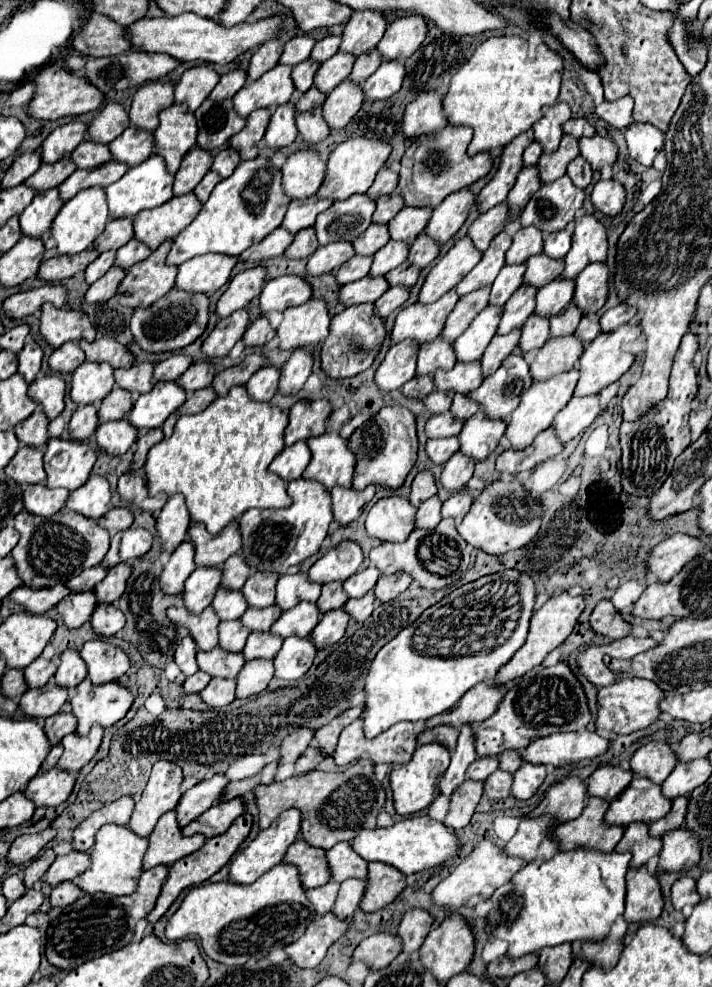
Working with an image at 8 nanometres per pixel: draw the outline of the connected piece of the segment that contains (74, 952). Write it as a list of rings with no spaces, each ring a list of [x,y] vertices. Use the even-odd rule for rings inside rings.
[[[165,864],[145,870],[135,894],[129,896],[107,896],[103,892],[85,894],[77,902],[65,906],[61,914],[47,928],[47,942],[45,942],[47,960],[61,970],[73,970],[91,958],[99,958],[107,952],[119,950],[125,944],[129,944],[135,934],[135,924],[155,908],[167,872],[169,866]]]

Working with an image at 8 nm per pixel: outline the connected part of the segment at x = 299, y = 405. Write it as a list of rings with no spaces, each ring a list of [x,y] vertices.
[[[299,400],[289,410],[289,424],[285,428],[285,446],[293,446],[299,440],[309,440],[325,432],[325,420],[331,412],[327,400]]]

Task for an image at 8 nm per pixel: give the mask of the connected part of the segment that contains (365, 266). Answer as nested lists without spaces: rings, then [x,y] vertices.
[[[353,256],[351,260],[347,260],[335,274],[337,284],[349,284],[355,280],[361,280],[367,276],[369,268],[371,268],[371,260],[373,258],[363,258],[363,256]]]

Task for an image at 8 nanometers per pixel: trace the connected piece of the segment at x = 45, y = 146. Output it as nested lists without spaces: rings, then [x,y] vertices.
[[[69,122],[65,126],[55,128],[41,144],[43,164],[55,164],[71,156],[71,152],[85,140],[85,128],[87,124],[83,122]]]

